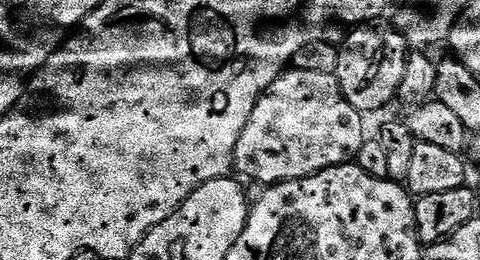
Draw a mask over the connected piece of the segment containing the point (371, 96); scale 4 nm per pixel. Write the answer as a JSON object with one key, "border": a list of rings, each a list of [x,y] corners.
{"border":[[[359,26],[346,33],[339,48],[338,78],[345,98],[359,112],[370,114],[394,101],[409,55],[409,41],[394,26]]]}

